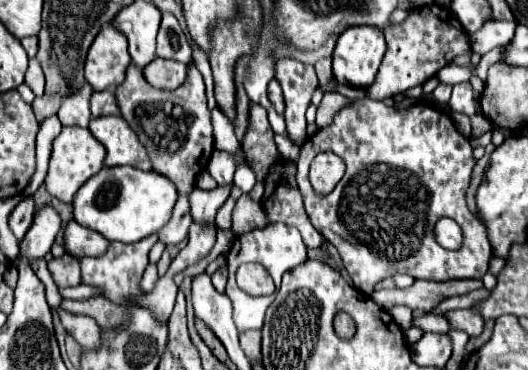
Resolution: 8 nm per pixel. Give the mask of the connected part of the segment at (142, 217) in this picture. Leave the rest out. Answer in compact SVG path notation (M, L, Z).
M104 167L98 175L92 175L86 185L80 187L78 197L74 197L74 219L104 235L108 241L120 241L120 243L134 243L140 241L152 233L158 233L168 221L170 211L178 199L178 191L174 183L170 183L166 177L154 173L154 171L138 171L134 167Z

